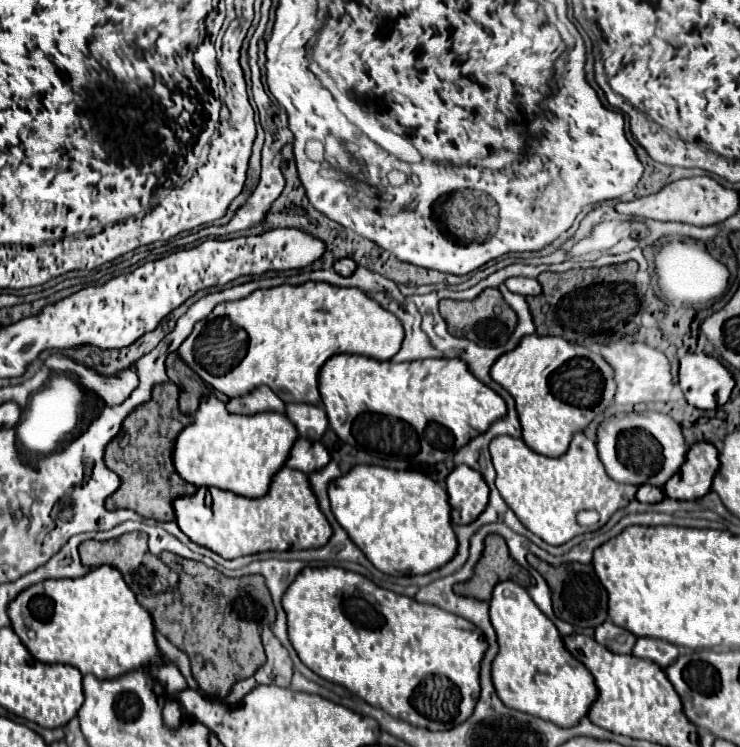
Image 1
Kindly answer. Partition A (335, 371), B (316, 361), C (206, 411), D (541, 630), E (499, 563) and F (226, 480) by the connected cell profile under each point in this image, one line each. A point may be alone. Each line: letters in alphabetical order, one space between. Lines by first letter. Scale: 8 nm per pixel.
A
B
C F
D
E

